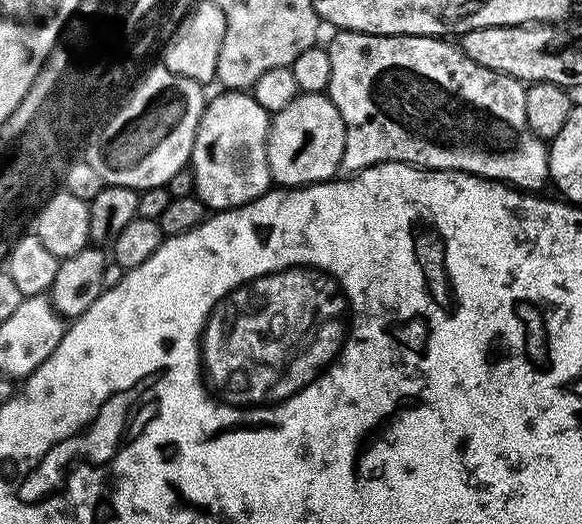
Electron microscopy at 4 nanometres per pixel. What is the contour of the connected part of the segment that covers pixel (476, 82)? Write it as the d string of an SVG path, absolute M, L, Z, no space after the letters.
M337 31L332 34L333 42L327 45L331 59L331 79L327 95L335 103L345 124L345 153L341 157L341 169L360 171L371 169L374 165L400 163L419 169L448 169L473 173L476 177L488 177L491 181L503 181L522 191L541 191L549 181L549 150L546 142L536 137L527 123L525 114L526 86L506 73L496 73L469 59L461 50L460 44L439 37L380 37L374 33L351 33Z

